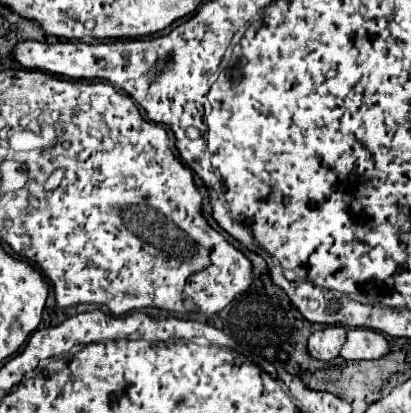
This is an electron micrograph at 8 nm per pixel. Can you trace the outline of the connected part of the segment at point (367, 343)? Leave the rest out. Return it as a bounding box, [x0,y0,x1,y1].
[342,329,390,359]

